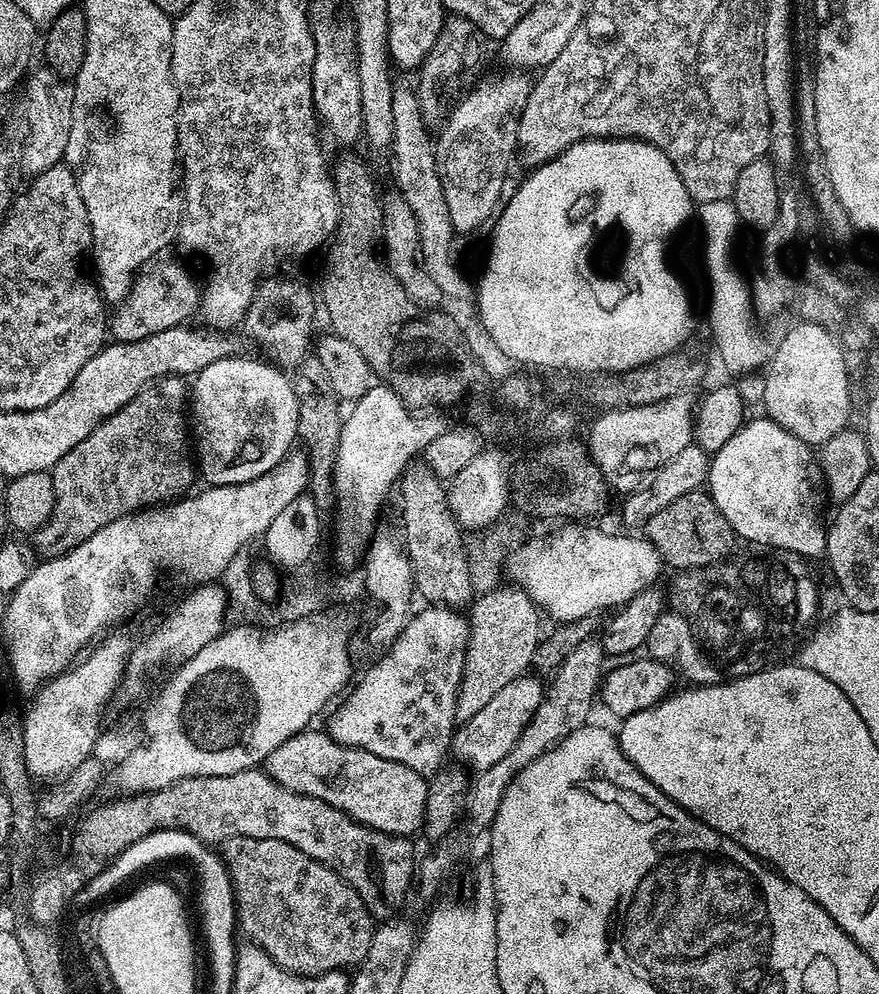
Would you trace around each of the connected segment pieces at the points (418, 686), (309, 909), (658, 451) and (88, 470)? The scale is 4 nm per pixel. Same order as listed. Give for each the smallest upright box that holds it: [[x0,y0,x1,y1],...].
[[326,606,470,774],[222,836,374,976],[586,391,696,482],[34,376,194,557]]

